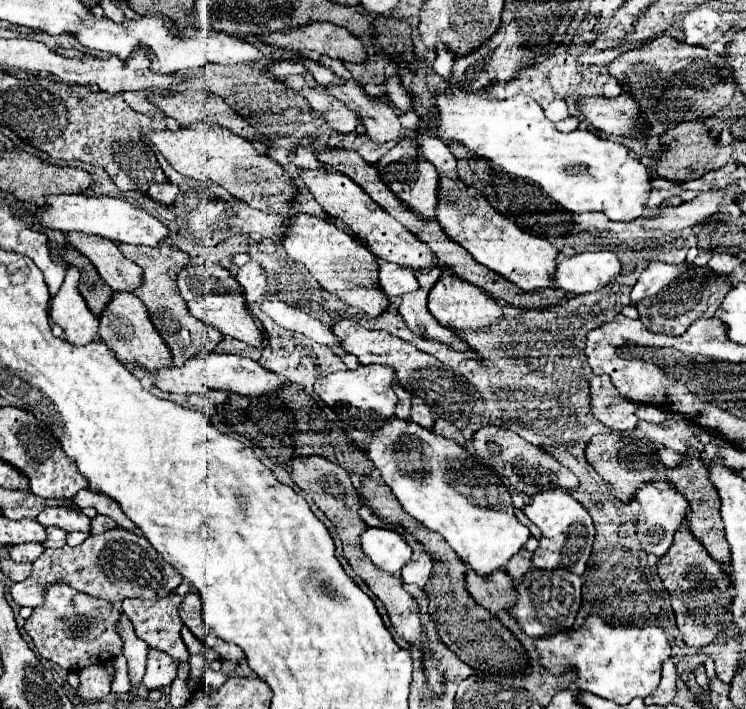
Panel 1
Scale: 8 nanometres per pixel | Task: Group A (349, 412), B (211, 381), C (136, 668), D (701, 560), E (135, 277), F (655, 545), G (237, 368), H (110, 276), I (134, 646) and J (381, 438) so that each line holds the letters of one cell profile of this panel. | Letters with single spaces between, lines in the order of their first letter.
A
B G
C I
D
E H
F
J

